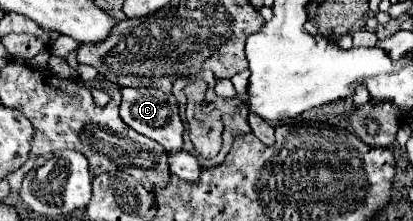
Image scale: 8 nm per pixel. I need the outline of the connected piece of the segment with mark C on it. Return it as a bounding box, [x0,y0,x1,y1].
[121,87,183,151]

